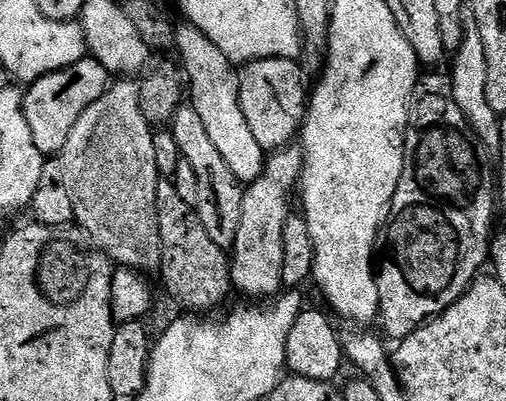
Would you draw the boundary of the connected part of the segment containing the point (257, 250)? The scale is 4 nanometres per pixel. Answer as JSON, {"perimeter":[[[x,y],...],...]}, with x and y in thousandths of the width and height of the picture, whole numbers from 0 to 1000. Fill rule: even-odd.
{"perimeter":[[[587,364],[549,369],[526,397],[522,419],[506,449],[484,469],[480,544],[472,549],[472,584],[457,621],[457,693],[460,716],[472,731],[494,728],[502,751],[557,736],[559,703],[559,564],[575,536],[571,496],[579,466],[589,466],[603,416],[603,384]]]}

